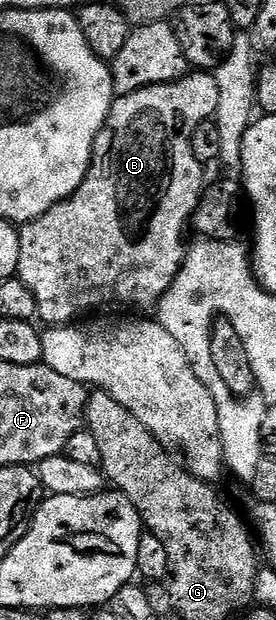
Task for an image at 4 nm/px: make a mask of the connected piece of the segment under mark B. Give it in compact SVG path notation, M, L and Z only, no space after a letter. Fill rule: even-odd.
M196 69L187 75L183 75L178 81L173 83L163 83L162 85L150 85L146 89L138 89L134 93L123 97L116 97L112 100L112 108L98 133L98 137L92 146L92 164L88 167L86 177L82 185L71 195L69 199L63 199L58 205L54 205L42 217L33 219L30 223L25 223L19 228L20 232L20 252L18 253L18 269L16 275L34 293L36 302L36 314L39 322L48 324L49 328L72 325L77 322L79 315L84 315L87 311L96 311L99 307L152 307L159 304L160 299L170 289L176 274L180 272L180 267L184 264L184 230L189 230L192 222L192 215L196 211L196 206L200 203L200 196L206 190L204 183L205 168L194 157L192 148L192 134L202 121L212 119L218 109L218 81L215 74L204 69Z

